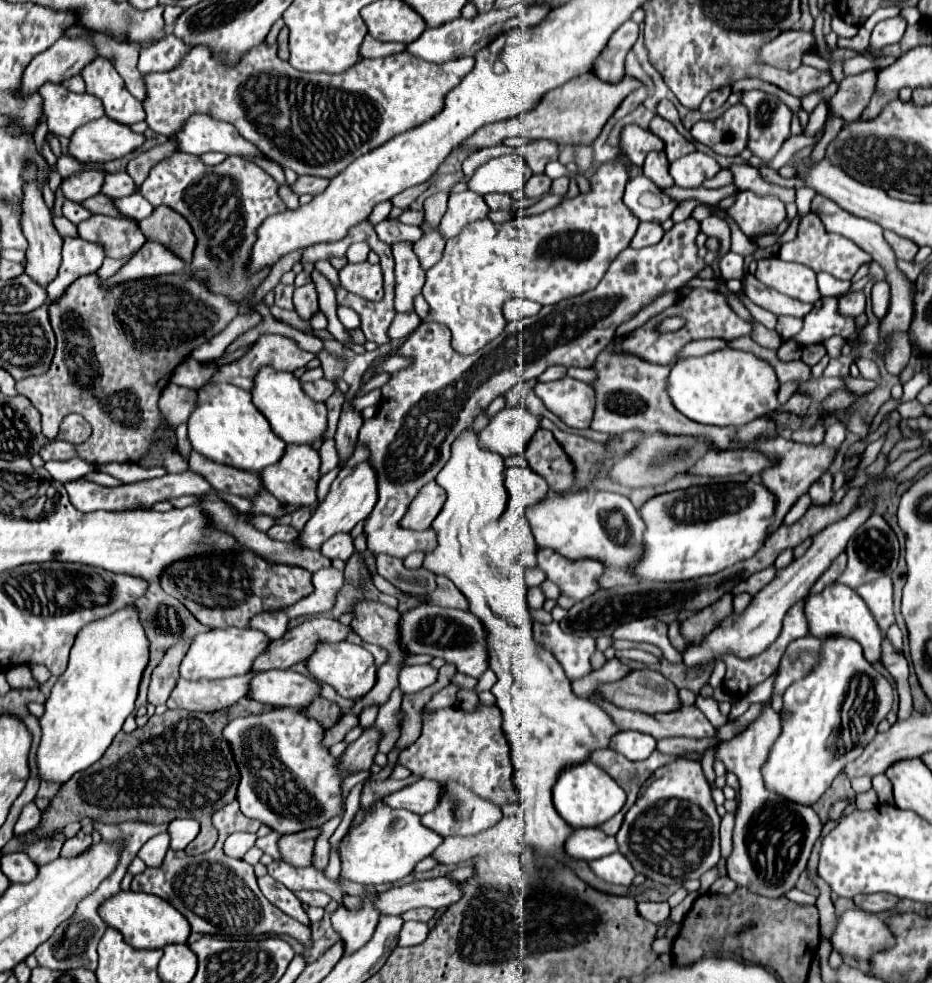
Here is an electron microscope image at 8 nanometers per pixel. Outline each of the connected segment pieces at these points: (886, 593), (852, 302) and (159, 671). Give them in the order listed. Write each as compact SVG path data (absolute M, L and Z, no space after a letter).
M883 576L881 580L873 580L873 584L863 584L861 588L857 588L857 594L865 600L865 604L873 612L877 624L881 624L881 630L887 632L895 624L891 578Z
M863 290L857 292L849 292L845 296L839 298L839 306L841 312L845 312L845 316L859 316L865 312L865 294Z
M185 640L181 644L177 644L177 648L171 648L165 658L161 660L161 664L153 670L151 676L151 686L149 686L149 702L153 706L165 704L167 698L171 696L173 688L177 686L179 680L179 664L189 648L191 640Z

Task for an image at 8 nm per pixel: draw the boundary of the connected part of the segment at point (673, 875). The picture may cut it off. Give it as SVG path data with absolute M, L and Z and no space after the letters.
M679 758L673 764L657 768L649 780L641 786L637 802L625 814L625 820L615 836L619 852L631 862L635 872L661 882L675 884L687 878L699 878L703 872L711 870L719 860L719 814L715 812L715 802L711 798L711 788L703 776L701 764Z

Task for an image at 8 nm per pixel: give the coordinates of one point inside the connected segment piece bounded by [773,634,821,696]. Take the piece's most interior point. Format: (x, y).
(798, 658)

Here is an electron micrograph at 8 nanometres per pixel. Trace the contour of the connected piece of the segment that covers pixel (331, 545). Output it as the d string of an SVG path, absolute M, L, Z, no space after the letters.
M337 534L337 536L331 536L323 546L321 546L321 554L335 560L349 560L351 554L355 552L353 548L353 538L349 534Z

